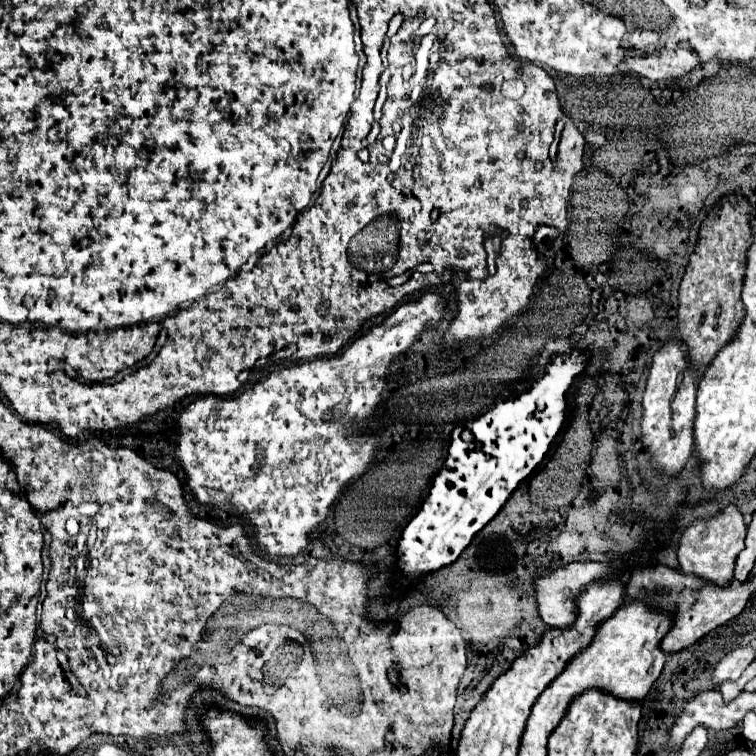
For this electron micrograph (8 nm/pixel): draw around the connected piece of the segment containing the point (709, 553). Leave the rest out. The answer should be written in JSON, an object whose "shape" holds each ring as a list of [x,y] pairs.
{"shape":[[[728,505],[724,513],[720,513],[720,517],[716,519],[694,521],[682,533],[682,539],[680,539],[680,547],[678,547],[680,569],[686,575],[696,575],[714,585],[728,587],[734,581],[734,563],[738,553],[744,547],[744,537],[746,537],[746,525],[736,505]]]}

